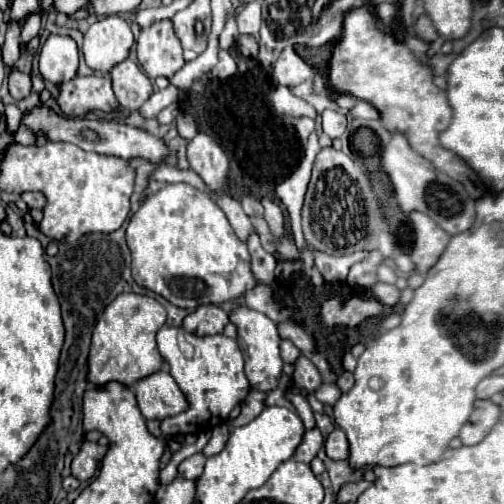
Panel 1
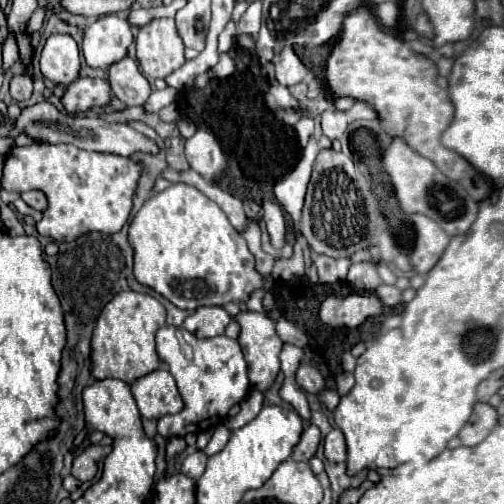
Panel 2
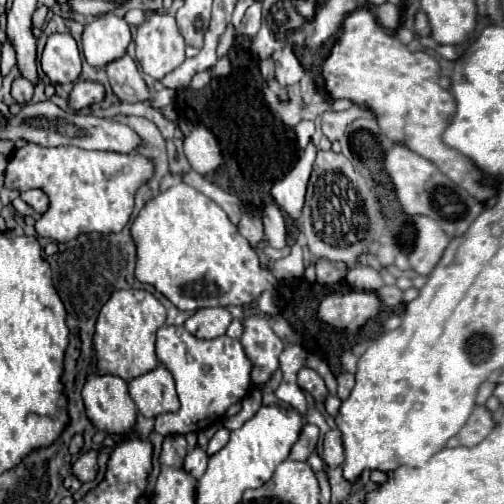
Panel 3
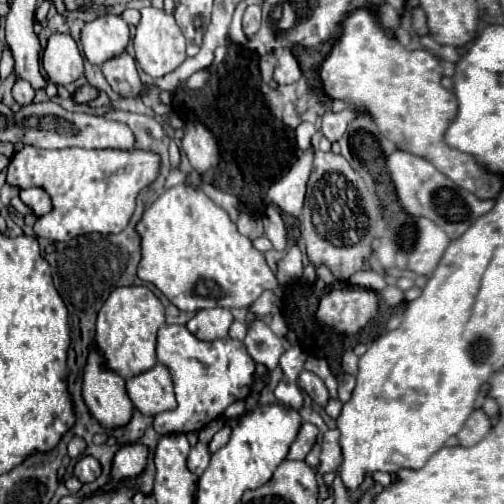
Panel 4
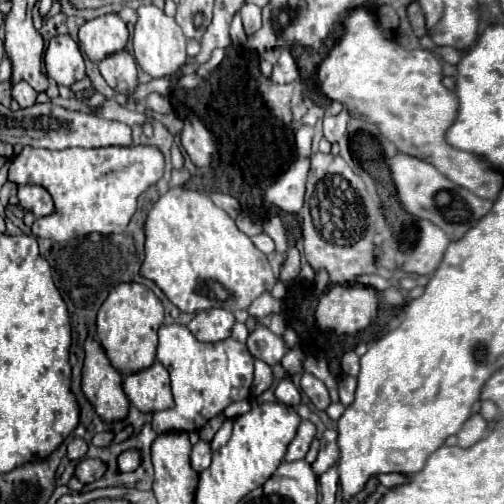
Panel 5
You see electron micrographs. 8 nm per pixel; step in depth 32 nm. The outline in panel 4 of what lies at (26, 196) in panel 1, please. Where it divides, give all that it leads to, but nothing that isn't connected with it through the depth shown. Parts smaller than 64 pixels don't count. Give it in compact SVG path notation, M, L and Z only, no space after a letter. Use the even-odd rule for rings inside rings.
M24 188L20 190L20 200L36 214L36 216L44 216L52 210L52 200L50 196L44 192L44 188Z

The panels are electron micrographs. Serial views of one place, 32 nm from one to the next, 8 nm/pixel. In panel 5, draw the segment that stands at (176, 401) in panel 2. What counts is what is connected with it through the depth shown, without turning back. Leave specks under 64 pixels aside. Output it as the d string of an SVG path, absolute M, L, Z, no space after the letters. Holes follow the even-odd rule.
M160 362L140 372L124 376L122 388L128 400L142 412L164 410L174 404L172 392L170 392L168 370Z

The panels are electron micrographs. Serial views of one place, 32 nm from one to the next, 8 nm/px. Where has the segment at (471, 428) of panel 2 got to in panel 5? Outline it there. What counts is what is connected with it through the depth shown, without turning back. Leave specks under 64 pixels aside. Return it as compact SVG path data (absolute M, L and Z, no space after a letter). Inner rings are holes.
M474 414L472 418L468 418L468 422L462 426L462 430L456 434L458 436L458 446L460 448L470 448L472 444L480 442L486 436L488 424L480 414Z

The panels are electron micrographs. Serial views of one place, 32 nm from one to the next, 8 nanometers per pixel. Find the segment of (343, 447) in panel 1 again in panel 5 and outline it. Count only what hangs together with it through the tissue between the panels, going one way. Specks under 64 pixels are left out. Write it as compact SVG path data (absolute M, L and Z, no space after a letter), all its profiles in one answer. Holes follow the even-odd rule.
M326 430L322 434L322 440L320 440L320 450L318 450L318 456L316 460L310 464L314 474L322 474L326 472L338 458L338 446L336 446L336 430Z

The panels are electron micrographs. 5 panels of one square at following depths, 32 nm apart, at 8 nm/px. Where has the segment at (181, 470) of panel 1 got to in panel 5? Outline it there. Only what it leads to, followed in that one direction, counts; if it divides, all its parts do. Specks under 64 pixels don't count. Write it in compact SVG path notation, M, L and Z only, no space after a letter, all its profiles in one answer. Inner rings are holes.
M200 440L194 450L192 450L192 468L196 472L202 472L204 468L208 468L212 462L212 448L210 448L210 442L206 440Z

